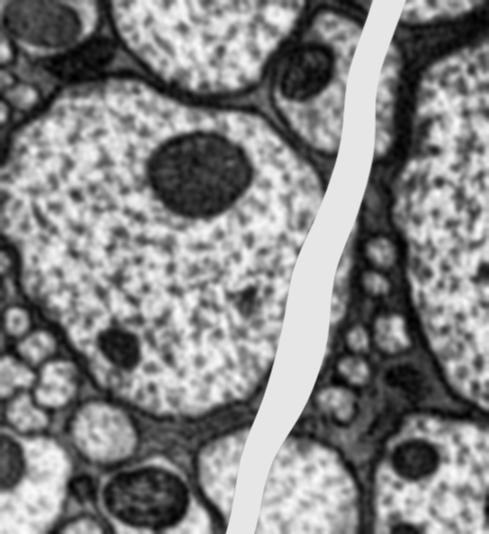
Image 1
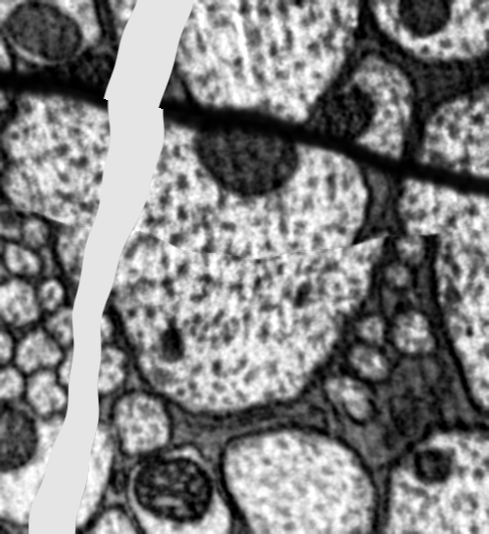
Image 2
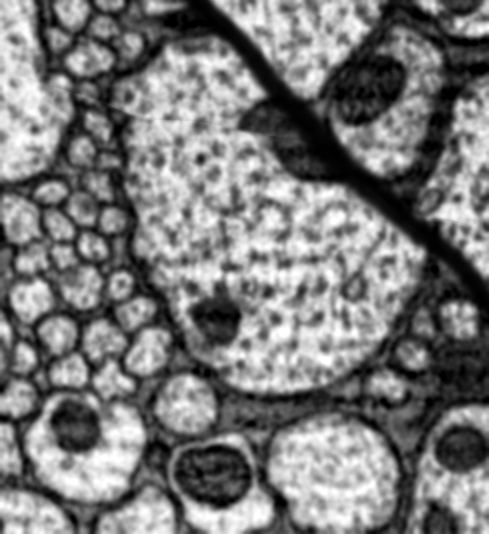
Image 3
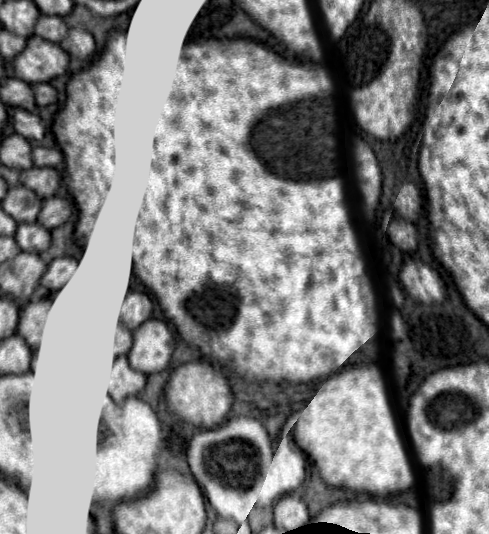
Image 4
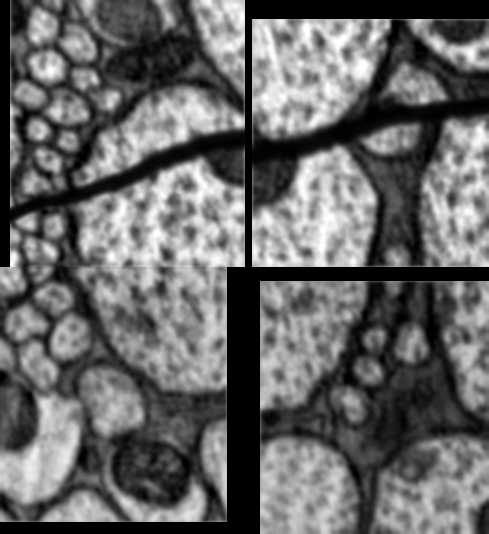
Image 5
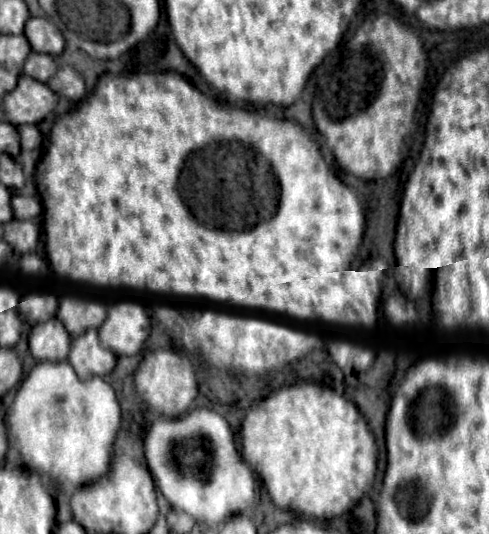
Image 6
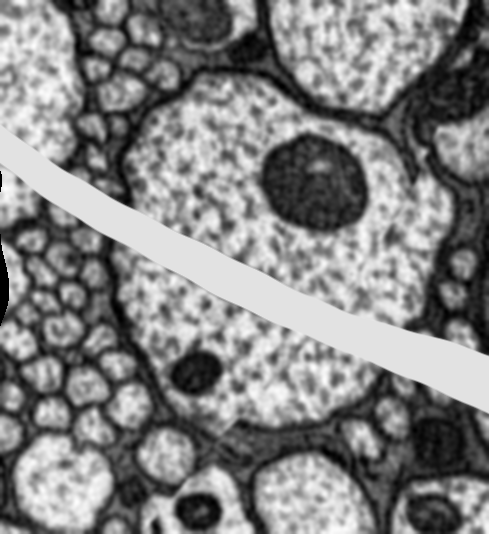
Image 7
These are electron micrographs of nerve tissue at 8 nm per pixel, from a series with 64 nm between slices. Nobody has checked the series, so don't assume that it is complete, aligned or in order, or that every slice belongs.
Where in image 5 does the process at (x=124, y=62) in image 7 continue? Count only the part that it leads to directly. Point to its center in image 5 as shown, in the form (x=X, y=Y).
(x=82, y=79)

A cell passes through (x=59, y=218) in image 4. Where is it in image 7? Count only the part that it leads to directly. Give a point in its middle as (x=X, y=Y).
(x=93, y=276)

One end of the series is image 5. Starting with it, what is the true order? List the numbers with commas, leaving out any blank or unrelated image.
5, 2, 1, 3, 4, 6, 7

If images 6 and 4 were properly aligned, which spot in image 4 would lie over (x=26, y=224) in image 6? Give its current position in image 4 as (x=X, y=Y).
(x=48, y=170)

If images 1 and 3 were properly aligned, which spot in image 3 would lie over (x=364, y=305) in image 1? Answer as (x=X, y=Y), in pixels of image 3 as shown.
(x=434, y=291)

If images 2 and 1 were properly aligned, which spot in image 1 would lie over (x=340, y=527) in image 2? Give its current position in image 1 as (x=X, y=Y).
(x=328, y=527)

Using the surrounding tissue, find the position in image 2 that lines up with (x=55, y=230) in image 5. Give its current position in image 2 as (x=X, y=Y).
(x=35, y=238)

